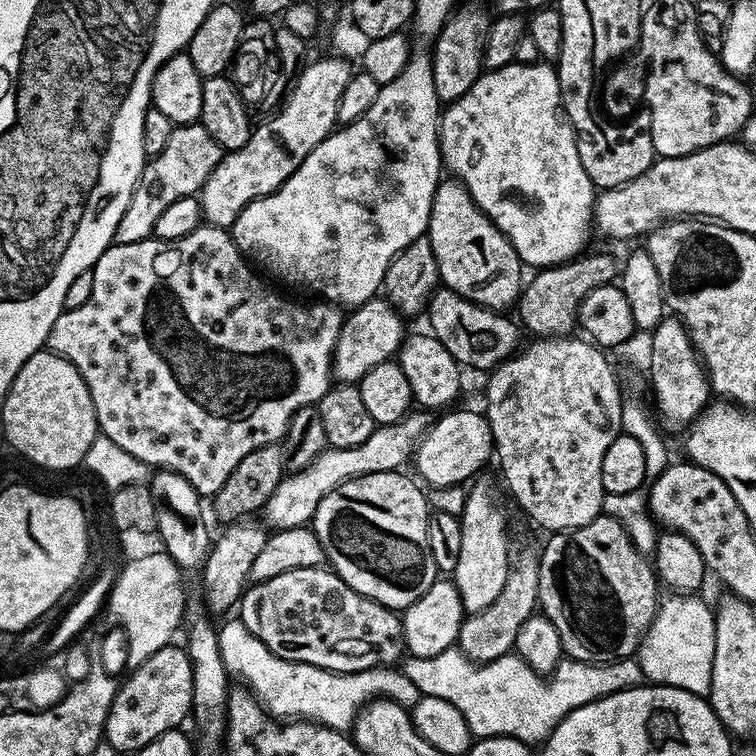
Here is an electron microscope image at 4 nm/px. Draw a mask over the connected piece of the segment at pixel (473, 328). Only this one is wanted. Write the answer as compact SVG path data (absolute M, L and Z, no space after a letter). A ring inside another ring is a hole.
M440 286L428 299L426 317L430 327L430 335L438 338L446 350L465 369L485 368L491 370L498 367L503 360L515 356L521 347L520 332L522 328L515 319L512 320L503 311L487 308L481 304L462 298L462 294L454 294L454 290Z

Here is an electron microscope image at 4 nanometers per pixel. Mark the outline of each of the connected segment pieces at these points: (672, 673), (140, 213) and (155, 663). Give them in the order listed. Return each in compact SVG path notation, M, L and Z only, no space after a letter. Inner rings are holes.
M668 594L659 601L656 616L640 640L638 659L645 681L668 684L695 696L707 697L711 690L711 670L714 665L713 609L696 594Z
M181 124L173 127L170 142L166 142L166 150L162 154L151 157L136 183L134 194L130 198L130 206L122 214L122 222L116 227L115 243L129 244L142 242L155 233L158 217L162 210L170 206L170 202L178 202L183 196L196 196L204 187L206 178L218 166L222 149L201 124Z
M170 643L146 658L146 662L135 665L128 681L117 687L116 697L104 723L103 734L103 739L117 753L130 754L154 742L162 733L179 729L180 723L189 719L192 712L194 674L187 651L183 647L176 647L175 643Z

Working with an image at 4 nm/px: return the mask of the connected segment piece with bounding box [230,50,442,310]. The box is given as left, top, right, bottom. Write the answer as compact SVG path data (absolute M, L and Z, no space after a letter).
M413 51L412 55L408 57L402 74L398 74L398 78L394 78L394 82L380 85L380 93L375 98L373 105L365 110L361 117L357 118L352 124L337 127L323 142L314 146L314 150L310 150L310 154L301 162L298 170L294 170L294 174L290 174L290 178L286 178L286 182L282 182L282 186L278 190L274 190L269 196L250 202L244 207L242 214L238 214L238 218L232 223L230 229L232 241L239 246L240 251L257 269L263 270L273 281L281 280L282 283L293 284L296 288L305 288L308 292L317 292L320 295L317 297L328 302L335 302L348 310L355 309L357 304L365 304L381 291L384 275L393 258L406 246L410 246L410 242L414 242L419 236L427 233L432 199L436 193L436 186L442 179L442 161L440 158L441 115L442 102L438 98L438 90L434 90L432 57L427 51Z

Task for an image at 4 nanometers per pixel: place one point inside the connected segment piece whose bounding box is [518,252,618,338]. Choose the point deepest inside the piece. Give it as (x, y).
(548, 305)

